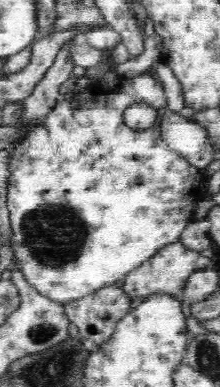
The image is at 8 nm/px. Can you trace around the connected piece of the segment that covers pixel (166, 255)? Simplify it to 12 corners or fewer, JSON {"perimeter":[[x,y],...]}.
{"perimeter":[[181,239],[162,244],[127,273],[131,296],[177,296],[200,251]]}

